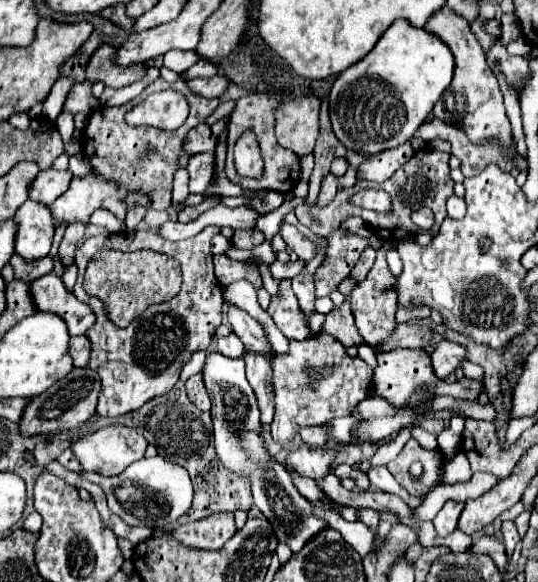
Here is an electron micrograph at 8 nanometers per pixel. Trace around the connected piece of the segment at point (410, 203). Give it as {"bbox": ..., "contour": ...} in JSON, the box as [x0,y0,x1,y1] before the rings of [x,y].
{"bbox":[356,149,454,241],"contour":[[[418,149],[414,153],[414,157],[404,163],[388,181],[384,183],[374,183],[374,181],[356,181],[356,185],[366,185],[366,187],[382,187],[384,191],[388,191],[394,199],[394,213],[392,215],[378,215],[378,213],[368,213],[364,209],[358,209],[358,215],[362,219],[366,219],[366,223],[370,223],[378,233],[380,239],[388,239],[390,241],[390,233],[394,237],[398,237],[404,229],[410,231],[412,223],[410,223],[410,213],[416,211],[418,207],[430,207],[436,215],[436,223],[444,221],[446,217],[446,199],[450,195],[454,195],[454,181],[450,179],[450,167],[448,167],[448,159],[450,153],[442,153],[442,151],[428,151],[428,149]]]}

